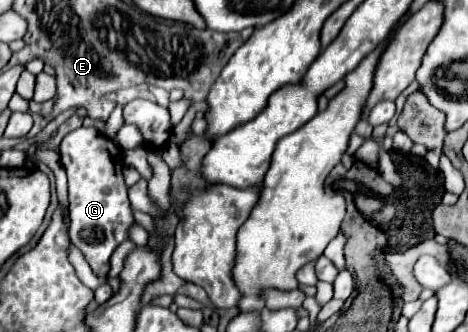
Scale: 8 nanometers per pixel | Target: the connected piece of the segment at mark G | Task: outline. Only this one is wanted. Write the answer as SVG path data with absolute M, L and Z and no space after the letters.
M81 126L67 134L61 142L59 160L69 178L69 212L71 242L83 252L91 270L99 278L107 278L109 258L113 250L127 240L127 228L133 224L127 184L123 180L123 152L93 126Z

